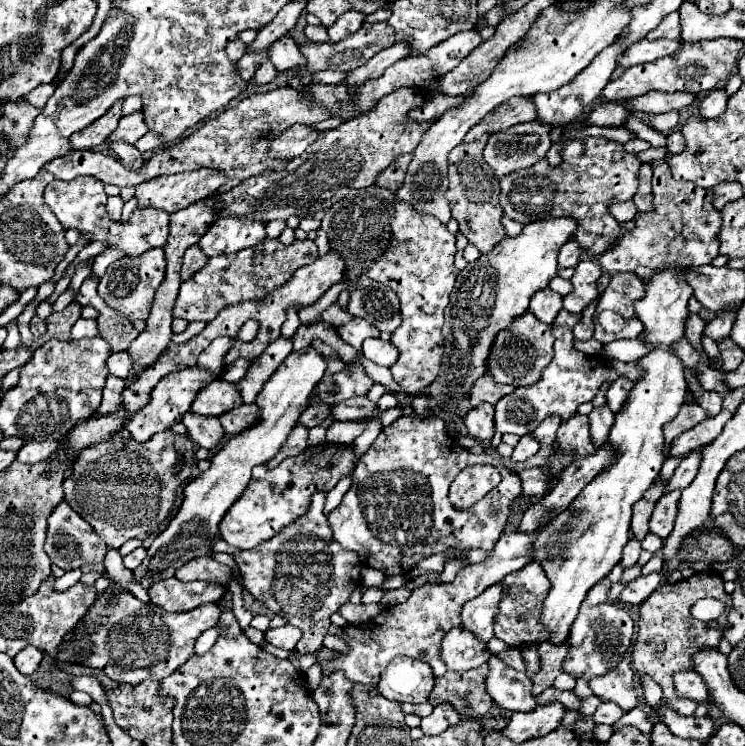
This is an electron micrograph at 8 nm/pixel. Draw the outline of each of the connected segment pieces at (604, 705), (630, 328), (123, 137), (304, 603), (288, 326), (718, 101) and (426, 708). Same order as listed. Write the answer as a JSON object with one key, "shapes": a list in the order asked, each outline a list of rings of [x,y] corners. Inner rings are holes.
{"shapes":[[[[601,702],[601,706],[593,714],[593,722],[595,724],[615,724],[621,716],[623,712],[619,710],[619,706],[611,706],[611,702]]],[[[633,272],[611,276],[611,282],[601,294],[595,312],[601,314],[603,310],[613,310],[625,320],[623,330],[615,338],[637,338],[643,332],[643,324],[639,322],[633,308],[633,302],[641,300],[643,294],[645,294],[645,284],[639,282],[639,278]]],[[[135,112],[129,116],[123,116],[119,120],[117,130],[111,134],[111,138],[107,138],[109,142],[127,142],[127,144],[135,144],[143,134],[147,132],[147,126],[143,122],[143,114]]],[[[323,492],[315,494],[311,510],[303,518],[285,526],[275,538],[263,542],[255,550],[239,550],[221,538],[217,538],[213,546],[213,552],[227,552],[237,562],[243,584],[253,598],[303,630],[303,640],[295,648],[299,654],[313,654],[321,648],[331,626],[331,614],[347,604],[351,592],[361,584],[361,560],[355,552],[335,542],[327,516],[323,514],[325,496]]],[[[291,306],[291,308],[287,310],[287,320],[285,320],[283,328],[281,328],[281,334],[287,336],[287,338],[291,338],[291,336],[297,332],[299,326],[301,326],[301,320],[299,320],[299,316],[297,316],[297,308]]],[[[723,88],[719,90],[711,90],[699,104],[699,114],[703,118],[717,118],[725,112],[725,106],[727,106],[727,94]]],[[[423,702],[423,704],[403,704],[401,706],[405,714],[417,714],[419,718],[429,716],[433,712],[433,704],[431,702]]]]}

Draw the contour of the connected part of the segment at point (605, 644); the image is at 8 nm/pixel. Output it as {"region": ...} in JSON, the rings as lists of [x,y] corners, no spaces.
{"region":[[[603,580],[599,582],[599,586],[595,586],[595,590],[589,590],[573,622],[573,630],[569,636],[569,652],[563,660],[563,672],[575,678],[591,680],[595,676],[609,674],[631,648],[633,620],[619,602],[607,602],[607,592],[609,580]]]}

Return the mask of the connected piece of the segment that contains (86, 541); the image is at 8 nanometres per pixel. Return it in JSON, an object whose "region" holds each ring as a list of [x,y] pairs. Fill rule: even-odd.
{"region":[[[63,500],[55,506],[55,510],[49,516],[47,526],[47,540],[45,540],[45,552],[51,558],[51,562],[63,570],[75,570],[83,564],[99,564],[103,562],[107,554],[107,546],[103,546],[103,540],[95,534],[95,530]]]}

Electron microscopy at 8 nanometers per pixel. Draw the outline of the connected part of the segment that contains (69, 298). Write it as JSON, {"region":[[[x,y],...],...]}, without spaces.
{"region":[[[67,288],[57,300],[55,300],[55,304],[53,304],[53,310],[57,310],[57,312],[61,312],[61,310],[65,310],[71,302],[75,300],[75,292],[71,290],[71,288]]]}

